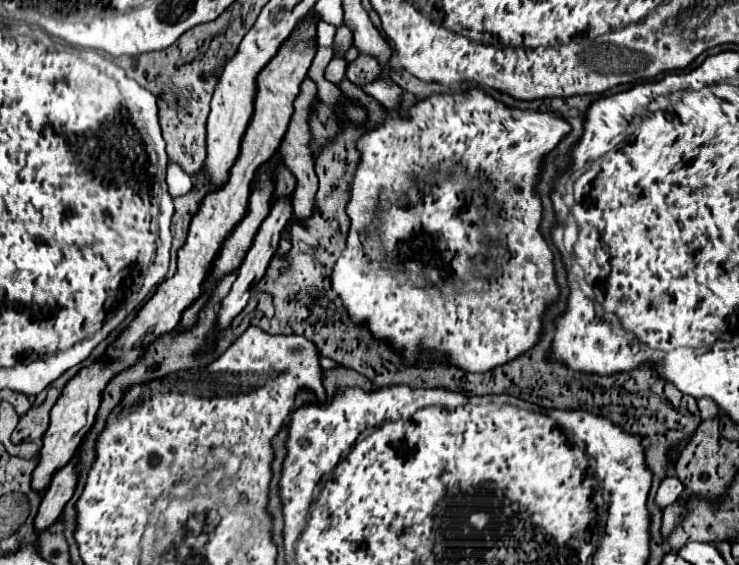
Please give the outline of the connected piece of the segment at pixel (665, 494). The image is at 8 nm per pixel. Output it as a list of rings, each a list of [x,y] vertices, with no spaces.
[[[668,476],[662,480],[660,488],[658,488],[658,494],[656,494],[656,504],[666,508],[668,504],[674,504],[684,492],[684,486],[682,482],[676,478],[676,476]]]

